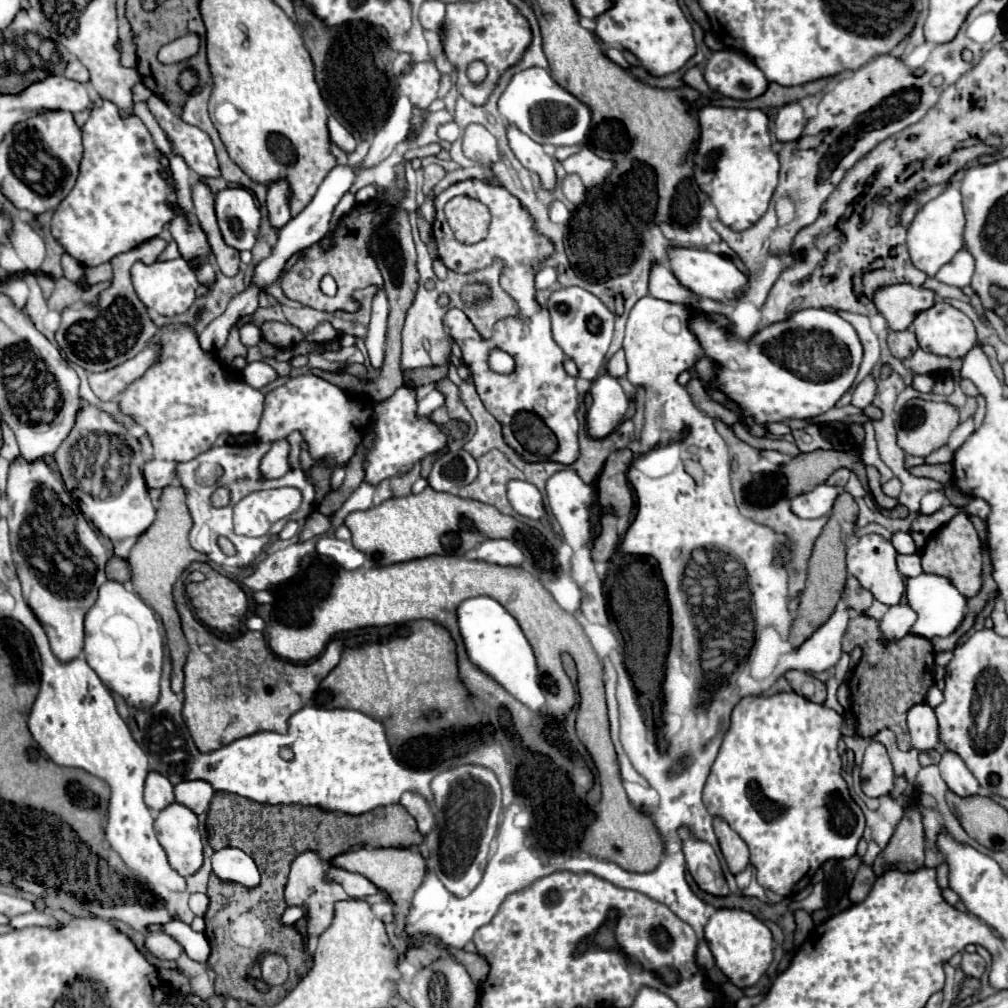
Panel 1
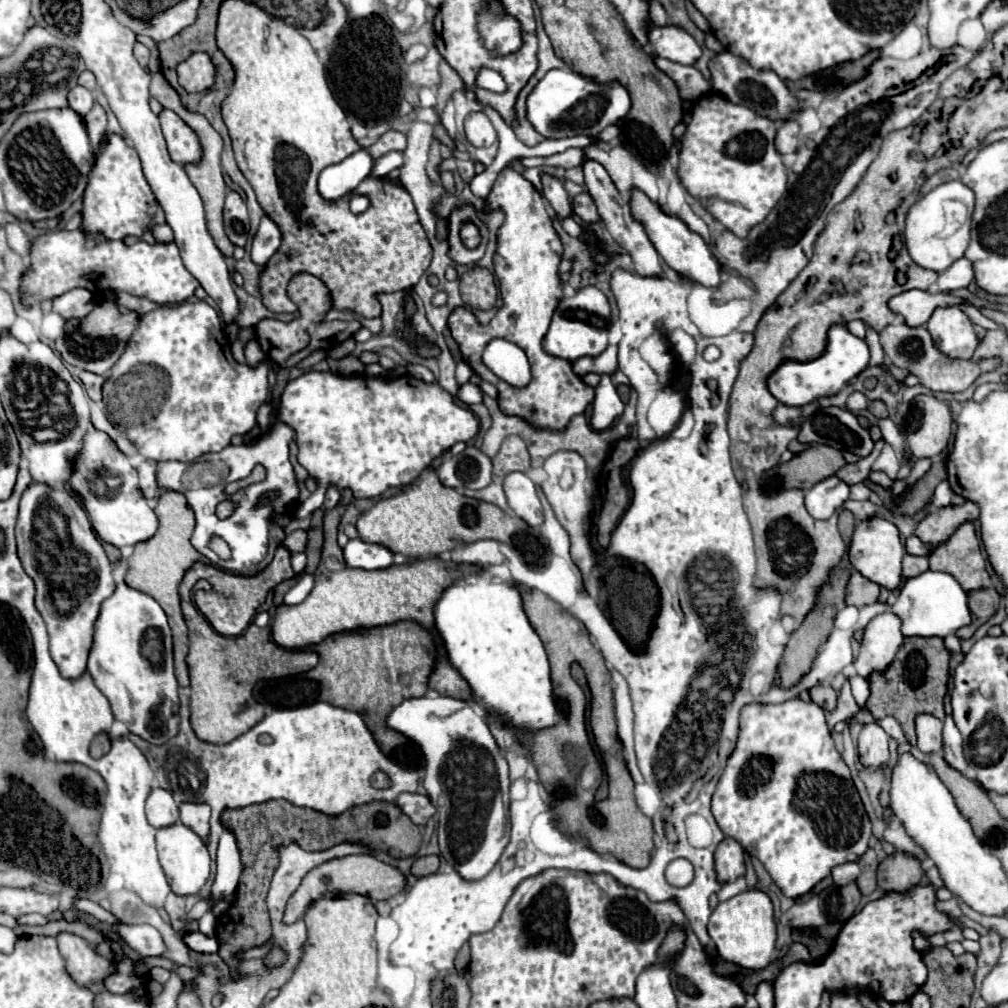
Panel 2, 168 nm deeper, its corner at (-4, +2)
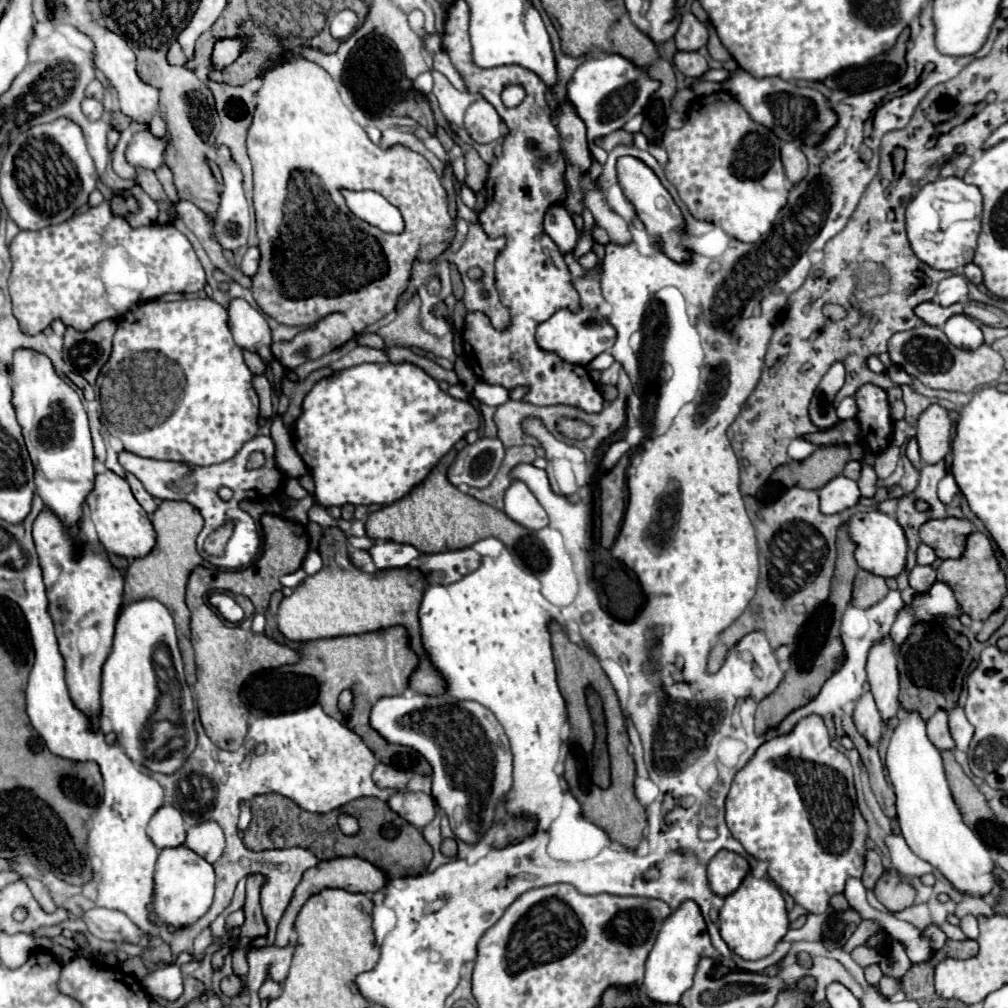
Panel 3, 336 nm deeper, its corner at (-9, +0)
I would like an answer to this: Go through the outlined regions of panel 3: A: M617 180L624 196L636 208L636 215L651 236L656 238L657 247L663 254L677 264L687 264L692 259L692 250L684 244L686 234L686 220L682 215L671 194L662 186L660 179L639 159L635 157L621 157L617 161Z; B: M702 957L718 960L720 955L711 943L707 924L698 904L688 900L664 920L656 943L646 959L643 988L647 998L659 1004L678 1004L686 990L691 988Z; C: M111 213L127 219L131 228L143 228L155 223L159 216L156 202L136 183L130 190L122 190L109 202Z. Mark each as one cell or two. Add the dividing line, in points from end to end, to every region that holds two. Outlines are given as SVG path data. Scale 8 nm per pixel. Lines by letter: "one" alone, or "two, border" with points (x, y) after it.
A: one
B: one
C: two, border (127, 191), (139, 204), (138, 210), (131, 213), (127, 219)

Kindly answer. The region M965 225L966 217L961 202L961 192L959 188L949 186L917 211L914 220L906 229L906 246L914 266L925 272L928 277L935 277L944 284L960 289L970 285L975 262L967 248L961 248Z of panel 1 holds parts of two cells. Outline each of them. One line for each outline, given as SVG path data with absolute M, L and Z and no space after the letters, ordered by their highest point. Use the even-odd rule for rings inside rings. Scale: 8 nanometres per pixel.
M949 186L947 190L917 211L914 220L906 229L906 246L914 266L921 272L925 272L928 277L935 277L938 270L961 250L965 225L966 217L963 202L961 202L961 192L959 188Z
M961 248L947 264L938 270L935 279L950 286L962 289L970 285L974 274L974 259L967 248Z

